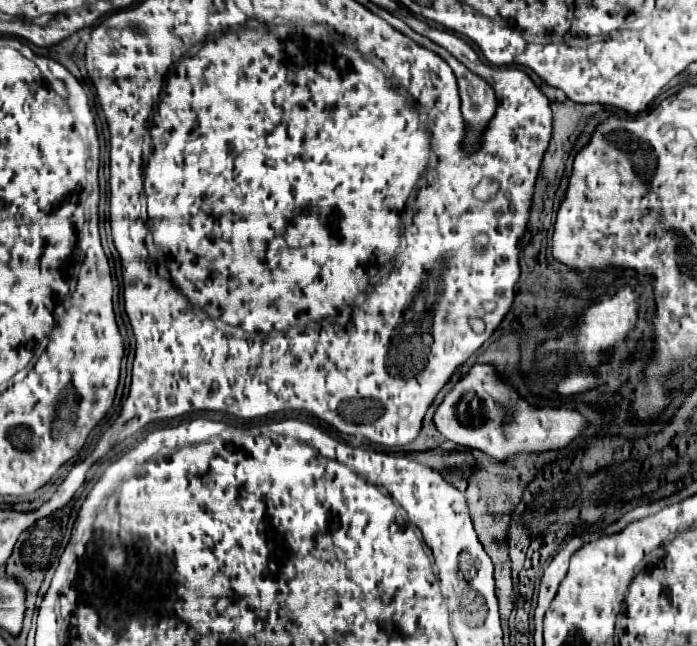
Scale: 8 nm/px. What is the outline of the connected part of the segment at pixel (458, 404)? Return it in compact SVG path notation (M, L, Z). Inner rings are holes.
M472 365L466 375L462 375L456 385L446 393L444 401L434 413L436 429L450 441L480 449L486 455L504 461L506 457L518 453L542 453L550 449L566 447L584 429L584 417L576 411L550 411L534 409L526 401L520 405L520 397L506 387L490 365ZM504 411L512 411L514 419L506 421Z

